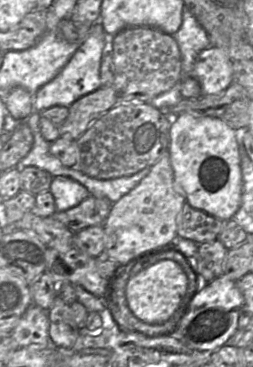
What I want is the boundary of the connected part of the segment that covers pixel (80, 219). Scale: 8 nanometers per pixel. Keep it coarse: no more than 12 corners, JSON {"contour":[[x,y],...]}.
{"contour":[[89,195],[51,217],[76,233],[103,226],[112,204]]}

